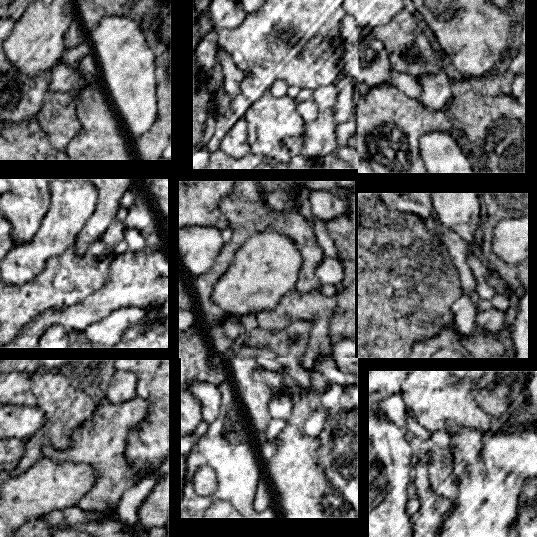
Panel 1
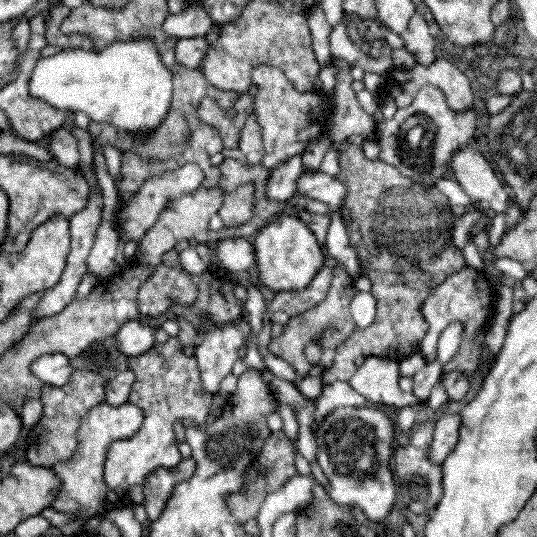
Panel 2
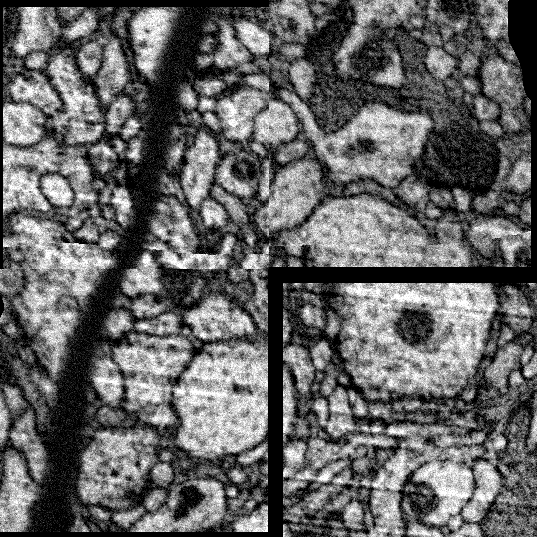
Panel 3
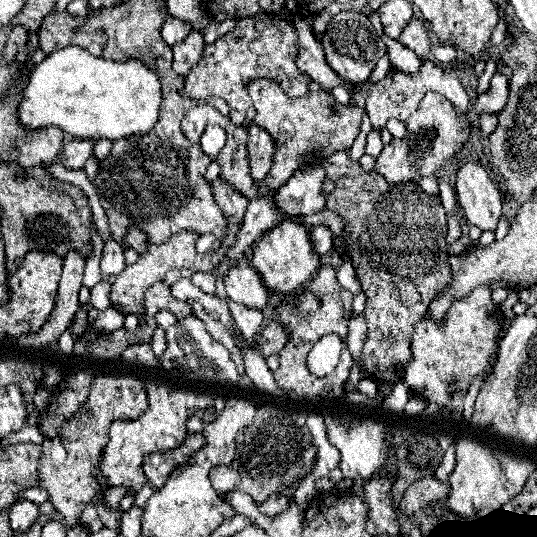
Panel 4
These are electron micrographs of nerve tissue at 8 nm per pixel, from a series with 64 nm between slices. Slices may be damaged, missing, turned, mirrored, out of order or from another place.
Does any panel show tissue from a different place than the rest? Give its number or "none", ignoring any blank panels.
3

